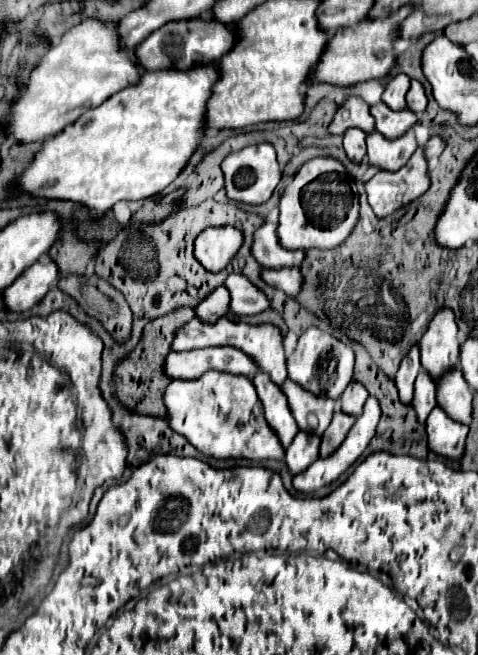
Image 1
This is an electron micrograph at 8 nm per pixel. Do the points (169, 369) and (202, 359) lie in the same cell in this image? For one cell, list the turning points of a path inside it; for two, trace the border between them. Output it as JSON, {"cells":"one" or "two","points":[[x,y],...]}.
{"cells":"one","points":[[185,366]]}

